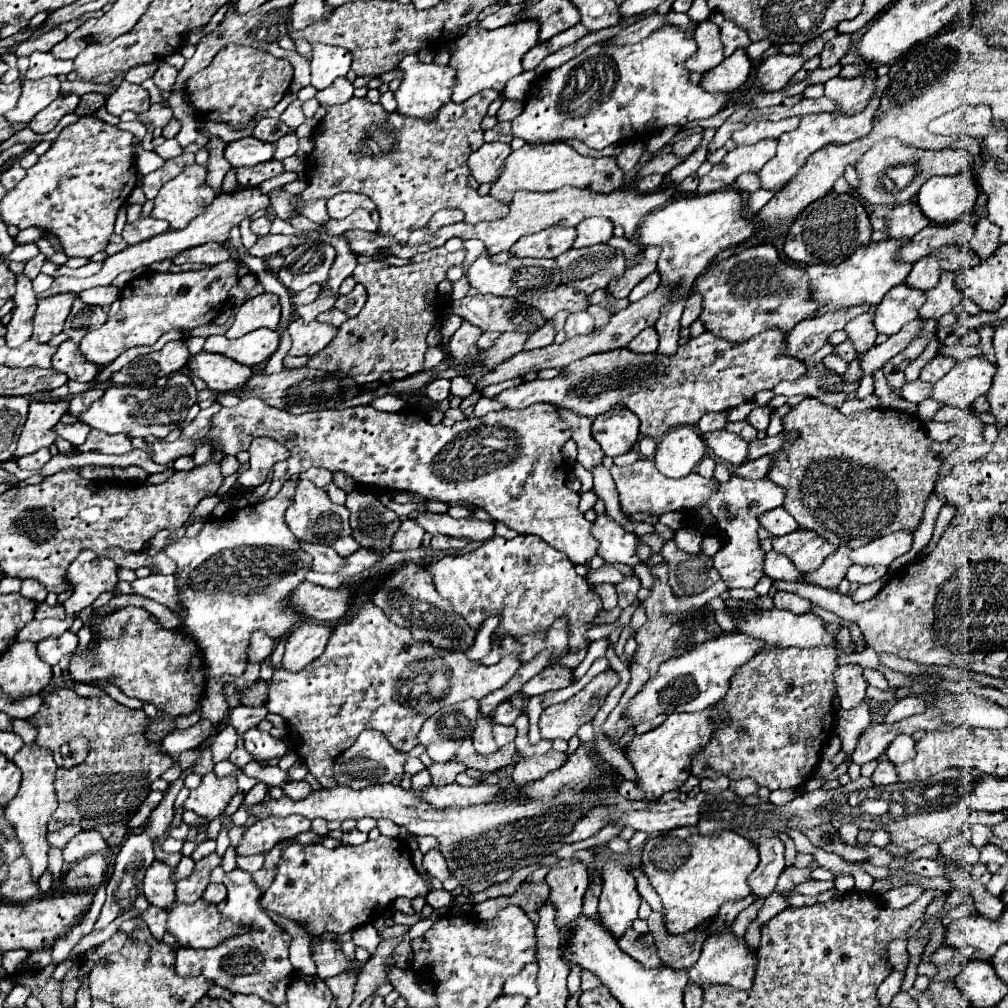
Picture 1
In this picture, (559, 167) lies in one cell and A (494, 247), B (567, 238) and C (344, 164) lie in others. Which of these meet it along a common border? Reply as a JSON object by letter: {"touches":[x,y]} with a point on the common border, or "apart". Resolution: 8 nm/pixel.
{"A":{"touches":[562,187]},"B":"apart","C":{"touches":[498,199]}}

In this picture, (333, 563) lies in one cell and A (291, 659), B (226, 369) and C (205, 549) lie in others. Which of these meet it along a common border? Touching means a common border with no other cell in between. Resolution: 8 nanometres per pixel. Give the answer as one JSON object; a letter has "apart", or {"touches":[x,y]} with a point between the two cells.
{"A":"apart","B":"apart","C":{"touches":[307,553]}}

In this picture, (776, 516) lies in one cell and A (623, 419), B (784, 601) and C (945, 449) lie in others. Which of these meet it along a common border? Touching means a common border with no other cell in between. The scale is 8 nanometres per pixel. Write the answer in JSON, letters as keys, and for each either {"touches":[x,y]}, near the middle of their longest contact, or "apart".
{"A":"apart","B":"apart","C":{"touches":[791,516]}}

